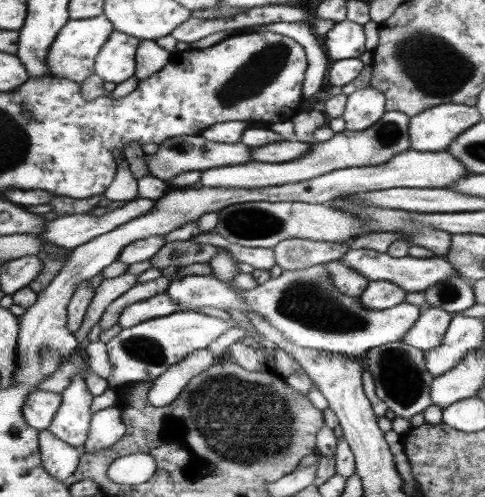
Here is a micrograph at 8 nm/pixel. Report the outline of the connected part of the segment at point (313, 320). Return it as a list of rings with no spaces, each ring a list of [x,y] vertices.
[[[313,264],[301,270],[283,270],[277,278],[270,278],[241,293],[229,289],[217,276],[183,276],[171,280],[166,292],[173,304],[179,306],[179,311],[205,307],[242,313],[249,310],[269,320],[273,328],[297,346],[357,359],[363,358],[369,349],[401,341],[421,314],[422,307],[406,301],[385,310],[369,310],[360,303],[359,297],[341,294],[329,275],[325,264]]]

